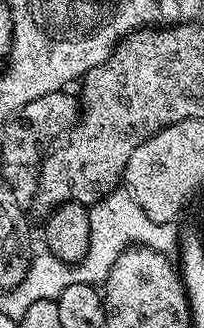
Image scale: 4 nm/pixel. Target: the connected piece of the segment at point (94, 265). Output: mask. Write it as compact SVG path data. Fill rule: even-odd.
M119 188L112 194L101 198L99 202L89 207L90 212L90 247L86 253L84 264L70 265L57 260L51 261L49 264L50 271L43 276L42 282L46 286L50 286L49 293L58 295L64 292L64 288L68 288L68 284L73 282L90 282L92 276L90 274L101 275L103 272L110 270L112 264L116 264L116 260L122 255L129 246L147 246L156 252L169 255L170 250L177 251L180 246L180 232L176 228L172 228L172 224L163 225L150 222L142 214L140 203L134 198L134 195L125 189Z

